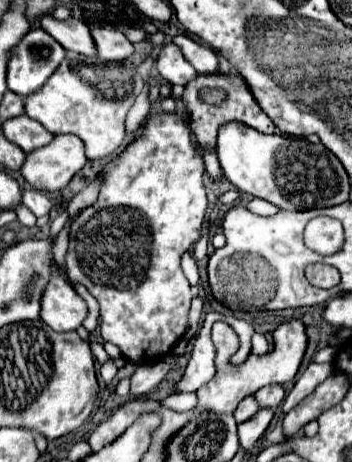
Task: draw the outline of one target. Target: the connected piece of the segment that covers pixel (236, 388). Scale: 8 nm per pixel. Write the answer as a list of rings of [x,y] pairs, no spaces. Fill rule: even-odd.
[[[291,319],[291,321],[285,321],[281,323],[275,331],[272,332],[274,339],[274,347],[271,353],[263,355],[263,357],[257,357],[257,355],[249,355],[247,361],[243,365],[223,365],[217,369],[217,375],[205,383],[199,391],[197,391],[197,397],[199,397],[199,409],[213,409],[217,413],[233,413],[237,409],[237,405],[253,395],[257,389],[265,387],[265,385],[271,385],[271,383],[289,383],[293,381],[293,377],[297,375],[297,369],[301,365],[301,359],[303,359],[303,353],[305,353],[305,347],[307,347],[307,335],[305,335],[305,327],[299,319]]]

